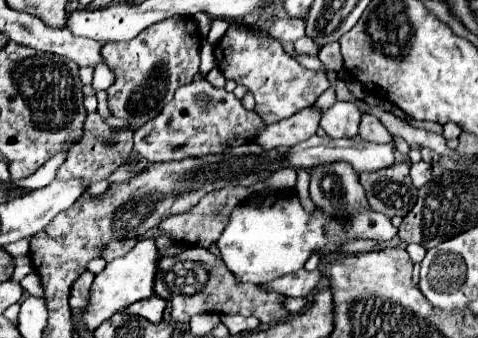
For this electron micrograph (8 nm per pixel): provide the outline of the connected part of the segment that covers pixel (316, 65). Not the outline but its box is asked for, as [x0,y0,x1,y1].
[293,52,323,70]

